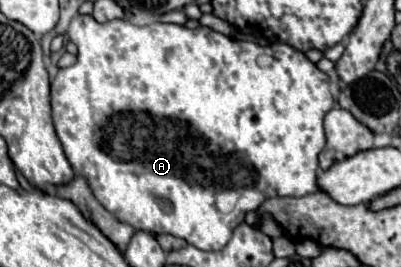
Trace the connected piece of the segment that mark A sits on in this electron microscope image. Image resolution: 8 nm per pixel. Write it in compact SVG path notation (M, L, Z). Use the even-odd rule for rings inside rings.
M75 16L67 28L67 36L79 48L79 62L69 68L61 68L51 84L51 106L57 136L75 174L87 178L95 198L119 220L131 224L135 230L147 230L151 234L175 234L177 238L187 240L199 250L221 250L229 242L233 230L243 222L245 214L255 210L267 196L307 196L319 190L315 178L319 168L317 154L325 146L323 118L335 106L335 100L329 88L327 74L323 74L303 52L295 50L289 44L273 44L263 48L253 42L237 42L235 38L229 38L203 26L195 30L189 30L179 24L161 22L137 26L129 20L113 20L99 24L93 20L93 16ZM223 190L241 192L237 206L229 214L223 214L215 204L215 196Z

